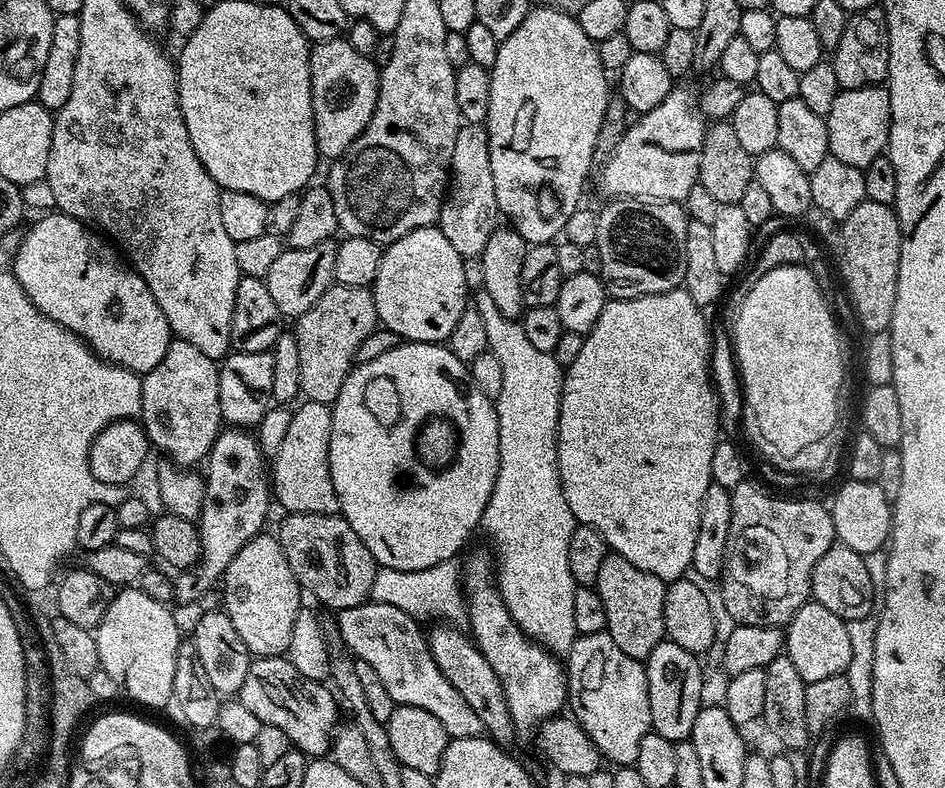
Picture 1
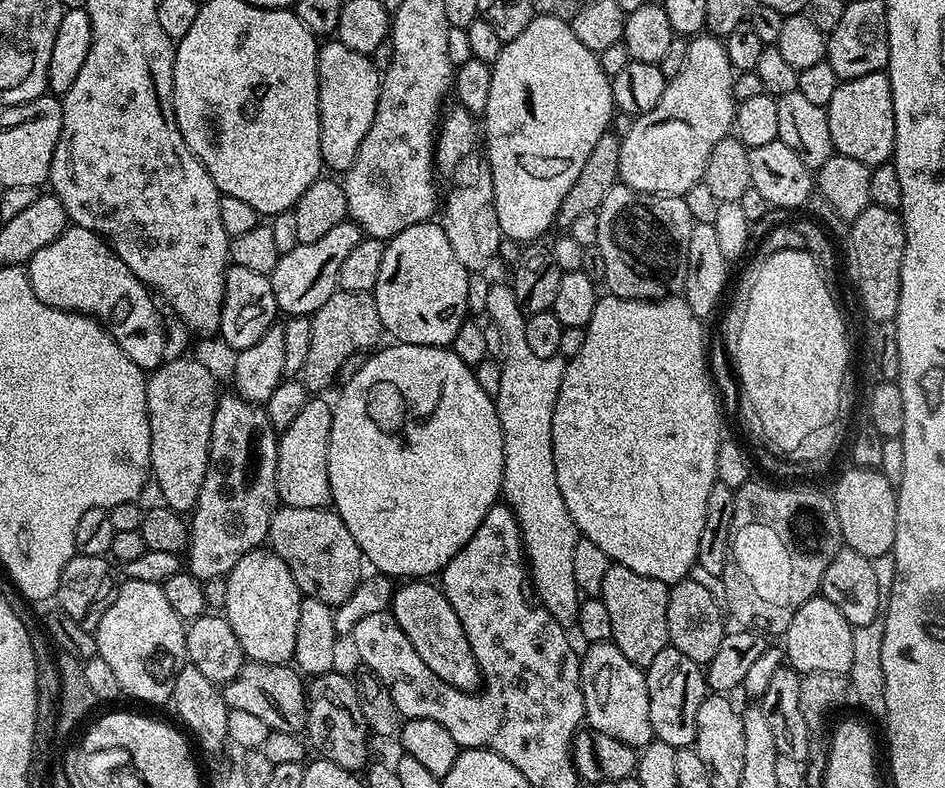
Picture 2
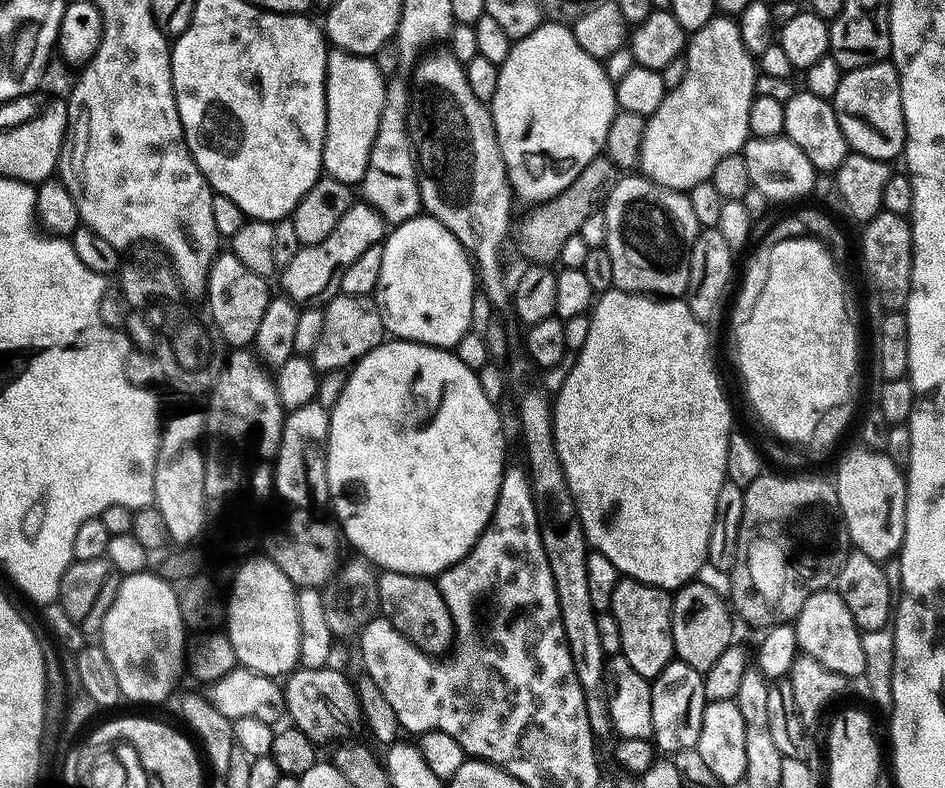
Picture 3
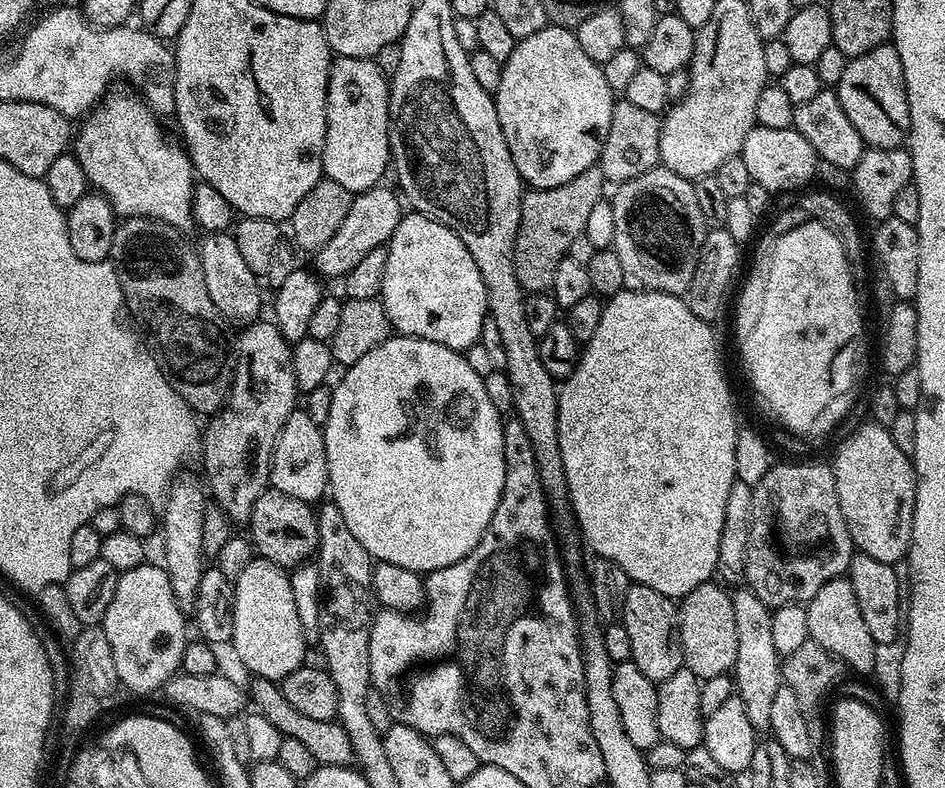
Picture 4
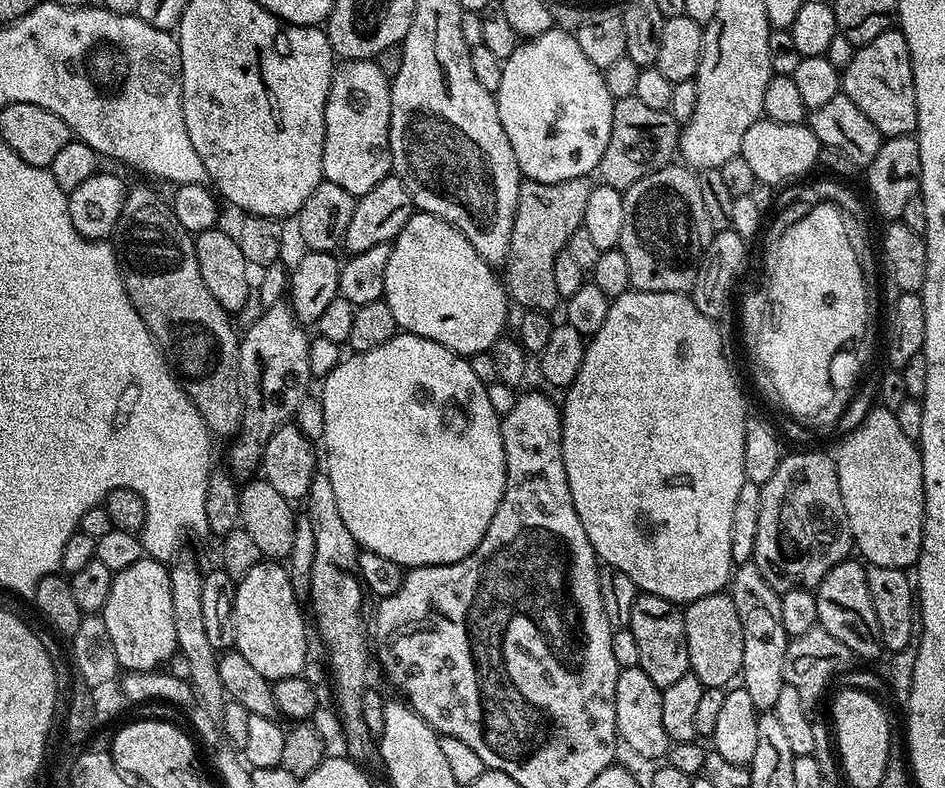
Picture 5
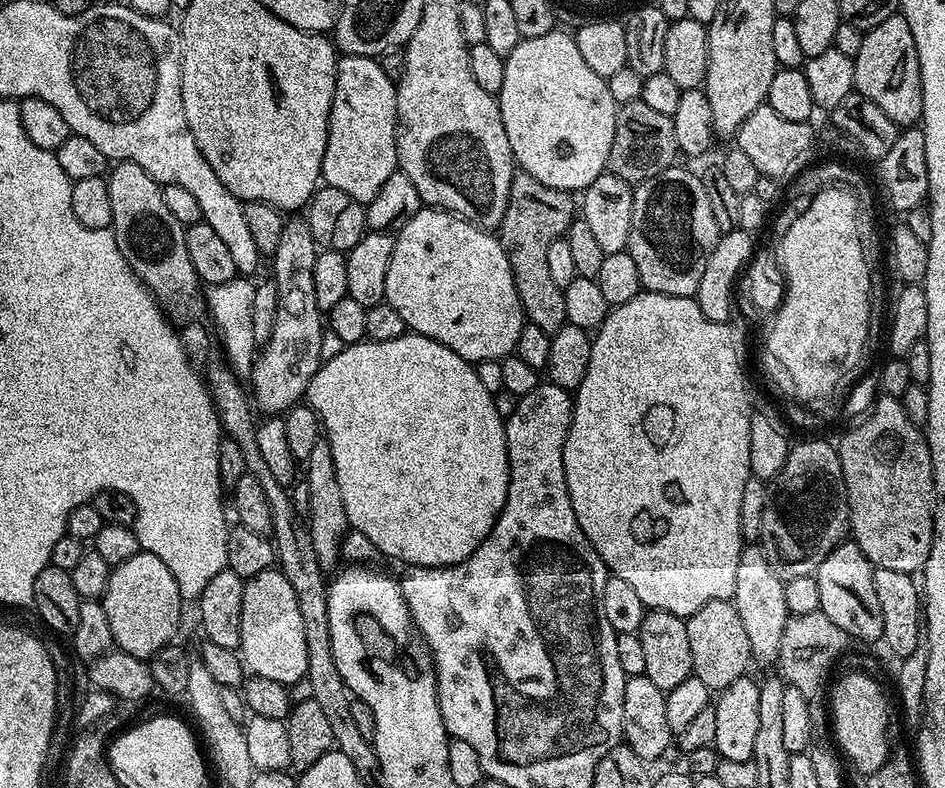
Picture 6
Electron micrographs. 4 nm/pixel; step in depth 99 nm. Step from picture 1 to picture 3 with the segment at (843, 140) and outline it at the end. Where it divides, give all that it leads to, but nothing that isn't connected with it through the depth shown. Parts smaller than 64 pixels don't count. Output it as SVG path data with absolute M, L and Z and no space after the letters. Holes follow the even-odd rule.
M891 59L847 69L840 77L838 90L832 95L831 102L838 114L838 126L842 126L842 134L846 134L851 151L866 154L866 158L889 162L903 153L906 126L902 114L902 90L898 70Z

